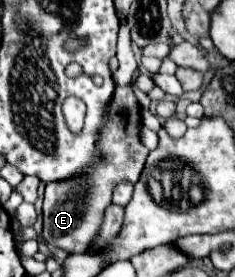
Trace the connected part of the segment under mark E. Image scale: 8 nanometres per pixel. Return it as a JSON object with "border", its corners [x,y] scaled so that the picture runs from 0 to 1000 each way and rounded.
{"border":[[[549,307],[498,314],[464,401],[464,444],[438,466],[438,502],[421,509],[421,531],[438,531],[438,560],[455,560],[455,574],[438,574],[438,603],[421,603],[421,617],[387,617],[370,646],[302,646],[302,661],[200,661],[191,675],[174,863],[200,884],[226,884],[285,913],[362,913],[362,899],[387,884],[387,863],[404,863],[404,848],[421,841],[438,762],[455,733],[472,733],[472,690],[489,661],[523,646],[557,661],[591,653],[617,574],[634,560],[634,538],[617,538],[591,509],[591,458],[591,372],[566,343],[566,321]]]}

